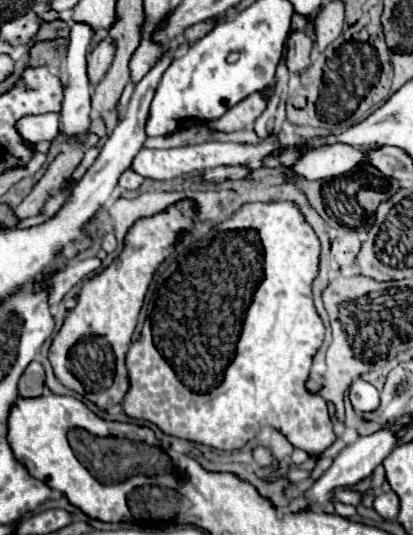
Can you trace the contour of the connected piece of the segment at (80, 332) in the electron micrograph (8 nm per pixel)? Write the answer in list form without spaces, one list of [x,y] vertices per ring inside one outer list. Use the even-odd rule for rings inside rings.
[[[180,201],[164,213],[136,221],[130,233],[126,235],[126,247],[120,253],[120,257],[114,259],[112,265],[100,275],[84,283],[78,297],[78,305],[70,311],[62,329],[52,339],[48,357],[56,379],[64,387],[92,401],[100,409],[118,405],[124,397],[124,391],[128,391],[124,355],[130,347],[130,337],[134,333],[146,289],[158,265],[174,251],[180,229],[192,229],[194,213],[196,207],[192,201]],[[100,339],[110,345],[114,355],[112,363],[108,363],[108,355],[104,355]]]

